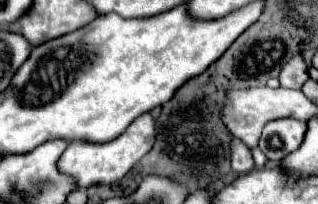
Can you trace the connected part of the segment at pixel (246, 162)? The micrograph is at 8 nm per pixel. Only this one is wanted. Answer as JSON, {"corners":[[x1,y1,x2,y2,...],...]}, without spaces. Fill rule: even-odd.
{"corners":[[235,140,231,144,231,166,237,174,249,174,255,166,251,150,241,140]]}

